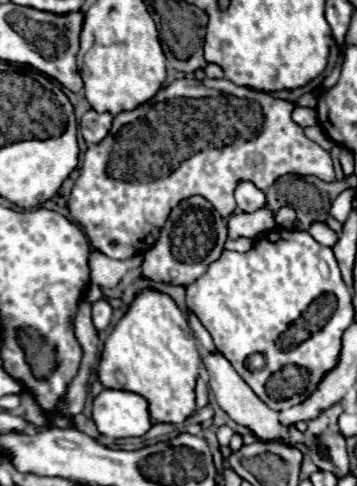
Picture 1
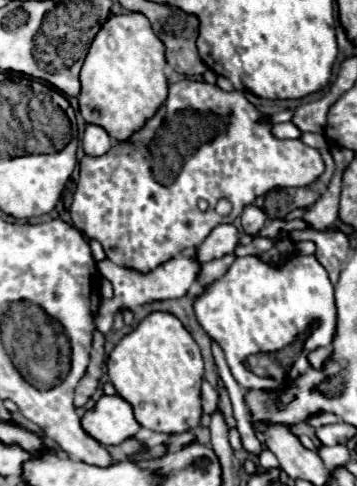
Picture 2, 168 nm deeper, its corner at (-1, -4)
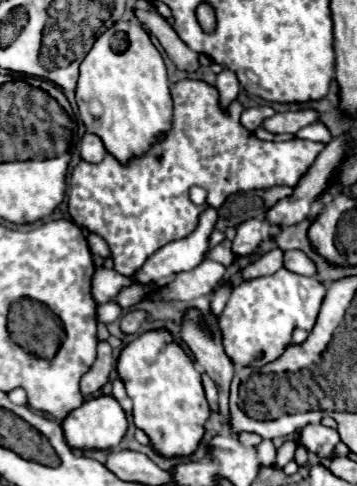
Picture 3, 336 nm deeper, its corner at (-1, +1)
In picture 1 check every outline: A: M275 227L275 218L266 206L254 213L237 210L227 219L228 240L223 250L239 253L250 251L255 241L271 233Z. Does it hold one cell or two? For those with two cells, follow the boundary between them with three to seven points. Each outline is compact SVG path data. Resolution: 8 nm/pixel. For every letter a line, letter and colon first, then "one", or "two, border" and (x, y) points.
A: two, border (228, 240), (243, 236), (254, 242)

